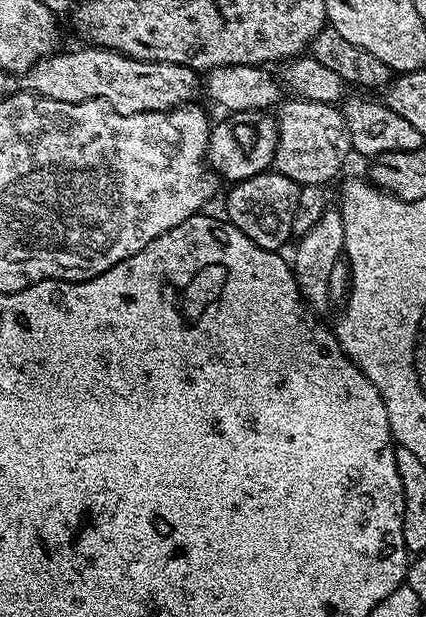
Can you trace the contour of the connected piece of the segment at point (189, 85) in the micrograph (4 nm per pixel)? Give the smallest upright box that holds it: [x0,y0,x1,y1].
[22,44,201,114]

